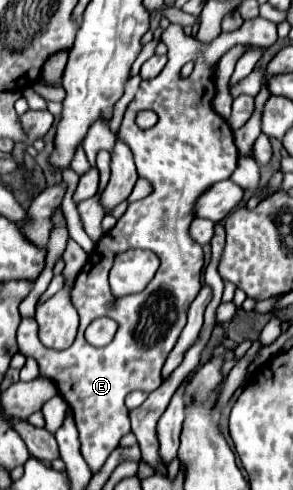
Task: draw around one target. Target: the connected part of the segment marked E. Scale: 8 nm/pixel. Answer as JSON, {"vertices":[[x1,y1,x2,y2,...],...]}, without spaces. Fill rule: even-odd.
{"vertices":[[259,16,245,20,235,32,219,34,215,40,203,44,197,38,187,36,183,26,169,24,161,38,169,48,169,62,159,76,141,82,119,128,119,138,129,144,135,156,137,174,149,180,153,190,149,196,129,202,125,214,109,232,103,234,99,244,95,244,89,262,79,272,71,292,73,306,81,318,73,346,63,352,43,350,47,354,41,354,35,319,23,318,17,330,19,352,33,356,39,362,39,372,57,384,59,394,73,408,81,454,93,472,105,464,107,456,119,446,121,436,131,430,125,396,131,390,155,390,161,386,163,360,167,360,167,352,175,346,175,340,187,320,187,308,201,288,203,248,191,240,189,224,195,218,195,204,199,196,211,188,211,184,227,180,233,174,239,154,231,126,213,110,213,98,217,92,217,60,223,52,237,44,275,44,277,26],[187,62,195,62,195,70,187,80,181,80,179,72],[139,110,153,110,159,116,159,122,149,130,141,130,135,122],[141,246,155,252,161,266,143,292,117,300,111,296,108,281,111,262,117,254],[101,316,113,318,119,328,109,346,93,348,83,338,83,332]]}

